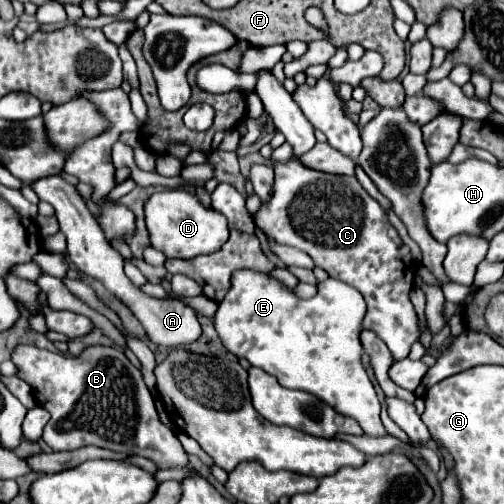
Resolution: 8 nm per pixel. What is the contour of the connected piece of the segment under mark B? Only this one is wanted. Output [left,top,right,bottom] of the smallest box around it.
[12,344,190,470]

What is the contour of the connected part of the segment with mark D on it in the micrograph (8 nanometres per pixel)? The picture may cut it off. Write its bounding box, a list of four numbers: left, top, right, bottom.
[146,190,228,258]

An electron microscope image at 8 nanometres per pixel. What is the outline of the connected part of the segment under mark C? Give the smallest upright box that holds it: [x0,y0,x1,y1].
[254,158,418,360]

